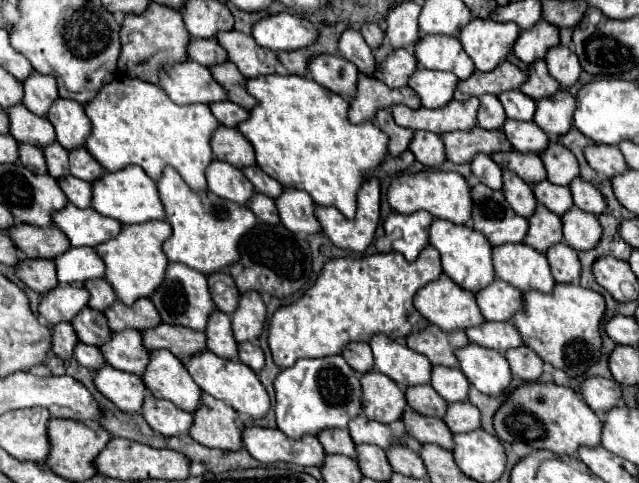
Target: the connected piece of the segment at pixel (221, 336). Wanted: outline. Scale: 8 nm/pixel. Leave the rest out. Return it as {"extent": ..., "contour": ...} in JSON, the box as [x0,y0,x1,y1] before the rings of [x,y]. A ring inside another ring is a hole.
{"extent":[206,310,238,360],"contour":[[[216,310],[210,314],[206,336],[208,336],[208,350],[230,360],[238,360],[238,342],[232,336],[230,316]]]}

